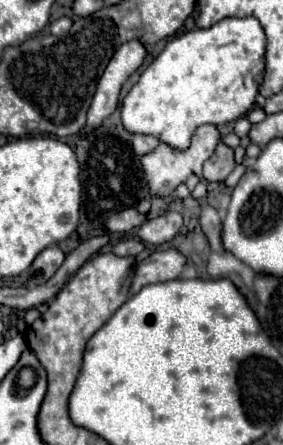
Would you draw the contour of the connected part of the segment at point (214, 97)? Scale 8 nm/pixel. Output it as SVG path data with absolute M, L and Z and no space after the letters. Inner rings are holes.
M252 16L224 18L210 28L196 28L172 38L162 54L142 72L140 80L124 98L122 124L132 134L152 134L172 148L184 150L190 144L190 136L202 124L226 124L242 118L254 108L258 88L266 68L266 34L260 22Z

